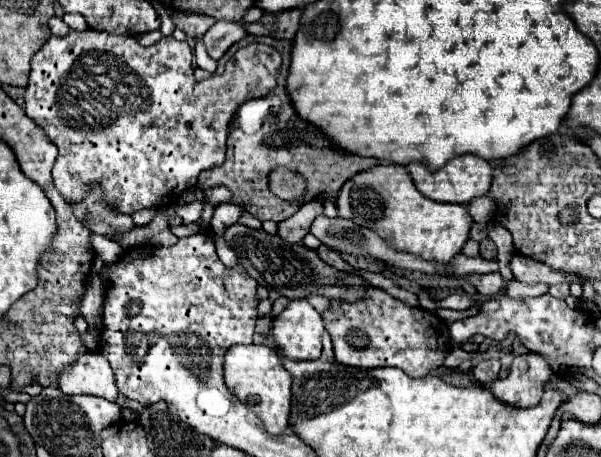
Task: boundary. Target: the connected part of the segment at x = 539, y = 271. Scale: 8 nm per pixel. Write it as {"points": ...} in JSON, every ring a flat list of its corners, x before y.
{"points":[[514,254,510,260,510,270,514,274,516,280,520,282,546,282,546,284,558,284,567,282,580,282,584,284,584,278,574,276,572,272,558,272,554,268,546,268,546,264,534,260,534,258,526,258,520,254]]}

